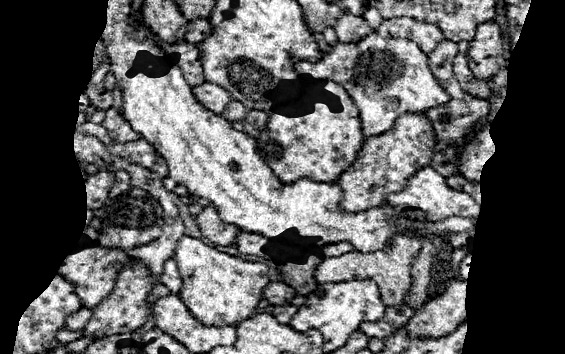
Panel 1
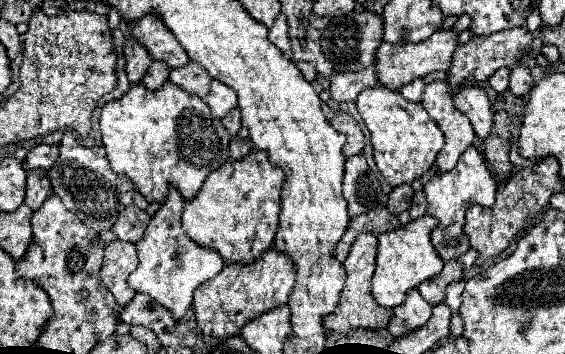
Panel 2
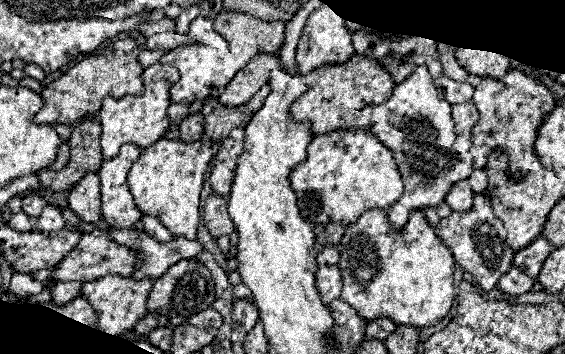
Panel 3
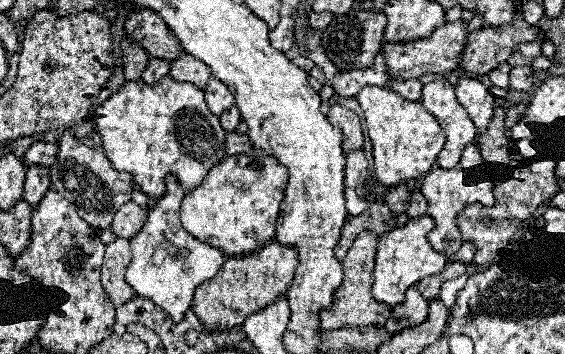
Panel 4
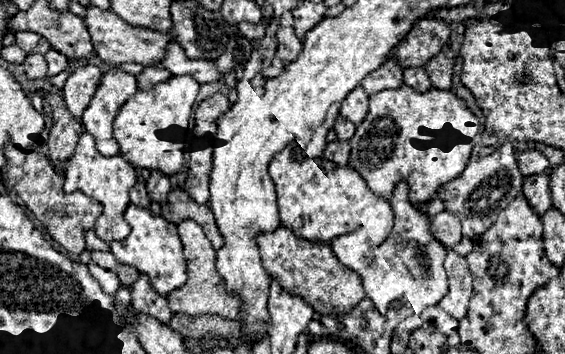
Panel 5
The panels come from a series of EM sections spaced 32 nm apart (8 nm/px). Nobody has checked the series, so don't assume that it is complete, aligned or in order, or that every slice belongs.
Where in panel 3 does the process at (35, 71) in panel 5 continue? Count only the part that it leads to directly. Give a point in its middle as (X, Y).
(32, 205)

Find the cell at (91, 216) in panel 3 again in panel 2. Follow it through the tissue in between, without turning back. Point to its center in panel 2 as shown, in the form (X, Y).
(474, 101)

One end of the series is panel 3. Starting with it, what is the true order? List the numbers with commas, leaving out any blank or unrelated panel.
3, 1, 5, 4, 2

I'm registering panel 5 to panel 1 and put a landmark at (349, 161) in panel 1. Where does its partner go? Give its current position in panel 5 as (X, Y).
(303, 229)

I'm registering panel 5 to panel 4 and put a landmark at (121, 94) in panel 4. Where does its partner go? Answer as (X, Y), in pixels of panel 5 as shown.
(451, 105)

